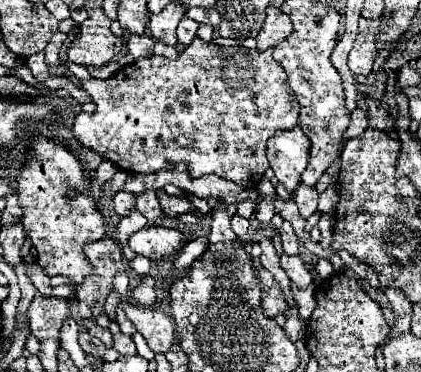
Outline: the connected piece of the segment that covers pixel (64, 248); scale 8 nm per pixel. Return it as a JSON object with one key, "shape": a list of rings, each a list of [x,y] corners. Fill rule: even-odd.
{"shape":[[[33,135],[31,143],[29,143],[29,159],[27,159],[25,167],[21,169],[21,173],[17,177],[17,183],[19,183],[19,187],[17,187],[19,203],[23,207],[21,223],[25,225],[27,237],[31,237],[33,245],[37,247],[37,261],[43,265],[47,275],[65,275],[75,285],[79,285],[93,271],[93,267],[89,265],[89,259],[83,253],[83,247],[89,241],[99,241],[105,235],[105,219],[99,213],[97,205],[93,201],[89,201],[89,193],[87,193],[89,179],[85,179],[81,163],[63,145],[55,143],[53,139],[47,139],[47,137],[41,137],[41,135]],[[67,187],[75,187],[79,193],[73,199],[69,199],[65,195]]]}

